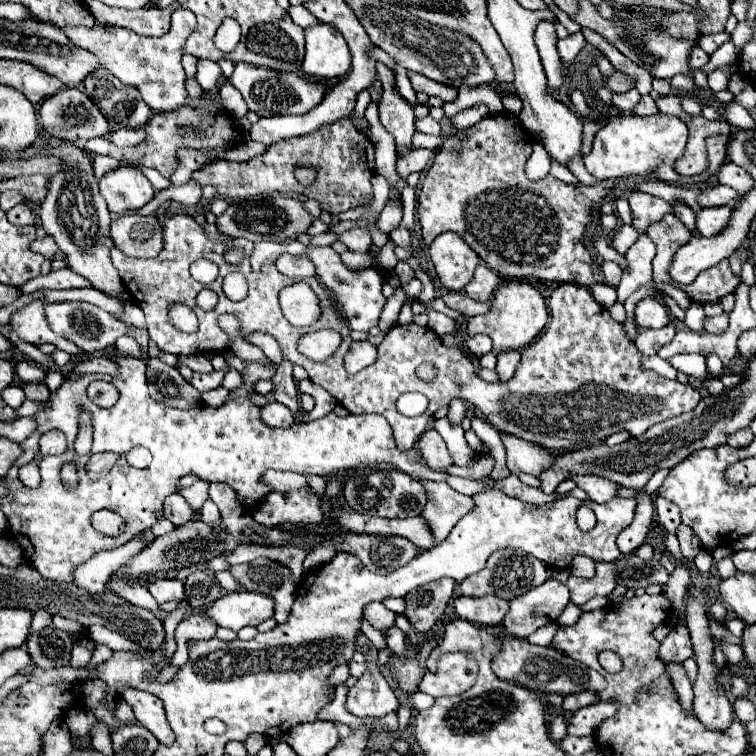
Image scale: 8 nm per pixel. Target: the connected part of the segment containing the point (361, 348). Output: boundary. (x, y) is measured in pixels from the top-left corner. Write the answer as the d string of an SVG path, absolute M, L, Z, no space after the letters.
M351 342L349 352L345 354L345 370L355 374L373 364L375 358L377 358L377 346L369 342Z

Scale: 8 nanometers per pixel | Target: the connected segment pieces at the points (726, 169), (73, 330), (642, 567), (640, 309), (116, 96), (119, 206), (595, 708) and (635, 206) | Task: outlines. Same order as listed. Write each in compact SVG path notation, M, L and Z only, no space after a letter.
M727 162L727 164L721 168L721 172L717 174L717 180L719 180L721 184L727 184L727 186L731 186L731 188L737 188L739 198L755 186L755 180L753 180L743 168L739 168L739 166L733 164L733 162Z
M55 302L55 304L45 304L45 318L47 318L49 328L55 334L75 342L85 352L105 350L105 348L113 346L119 336L129 332L129 328L123 322L115 320L109 312L103 312L101 308L97 308L93 304L87 304L87 302Z
M631 554L631 556L619 556L615 562L595 562L595 576L591 580L585 580L585 578L577 578L573 574L569 574L569 580L567 580L567 586L569 586L569 592L571 592L571 602L573 604L585 604L587 600L591 600L593 596L609 596L615 586L625 586L625 588L645 588L647 584L653 584L653 582L659 582L659 584L667 584L669 580L669 574L665 572L665 568L661 566L659 560L641 560L639 556Z
M643 298L635 306L635 324L639 328L663 328L669 324L669 312L657 298Z
M103 66L95 68L85 80L85 94L117 126L141 128L151 118L151 108L141 100L137 88L121 84Z
M119 166L99 180L99 188L111 212L119 214L127 208L141 208L153 198L153 188L141 170Z
M597 702L573 712L573 720L567 724L567 732L571 736L593 736L599 724L617 712L617 704Z
M622 192L626 195L629 206L631 206L631 216L633 216L633 226L641 234L649 228L649 224L659 222L667 212L673 212L673 204L649 196L649 194L633 194Z

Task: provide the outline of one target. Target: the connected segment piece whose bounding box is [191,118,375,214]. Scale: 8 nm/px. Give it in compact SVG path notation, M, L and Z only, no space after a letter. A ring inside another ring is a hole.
M349 118L335 120L333 124L325 124L317 128L317 132L281 140L271 144L265 154L255 156L249 162L229 162L219 160L193 172L191 180L203 186L215 186L215 190L229 203L247 201L258 194L266 195L273 192L281 194L299 194L305 198L313 198L319 202L321 210L329 214L339 214L349 208L359 206L365 200L373 198L373 188L370 182L375 174L374 145L363 132L359 132ZM309 162L317 166L317 180L307 188L301 186L293 174L293 164Z

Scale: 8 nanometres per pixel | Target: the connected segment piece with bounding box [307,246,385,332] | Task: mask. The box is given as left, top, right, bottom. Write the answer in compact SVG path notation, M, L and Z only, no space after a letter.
M323 246L323 248L311 248L309 258L315 262L317 268L317 276L319 280L333 290L333 298L337 302L337 306L341 308L347 324L351 330L359 330L359 332L369 332L373 326L377 326L377 320L381 316L381 310L385 306L385 296L381 294L381 288L385 284L385 274L369 268L369 270L361 270L361 272L351 272L345 268L345 264L341 262L339 254L331 248L331 246Z

